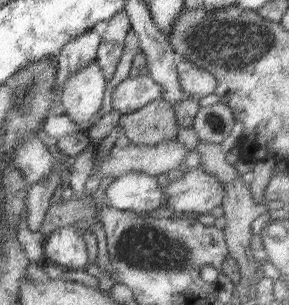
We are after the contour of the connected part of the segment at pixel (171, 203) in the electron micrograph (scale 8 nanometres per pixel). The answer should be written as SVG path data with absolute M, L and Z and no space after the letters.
M201 167L189 168L189 171L183 174L183 176L169 180L169 183L163 188L166 195L166 205L171 211L190 211L193 213L210 213L210 211L222 205L224 198L224 187L221 181L216 177L205 173Z

